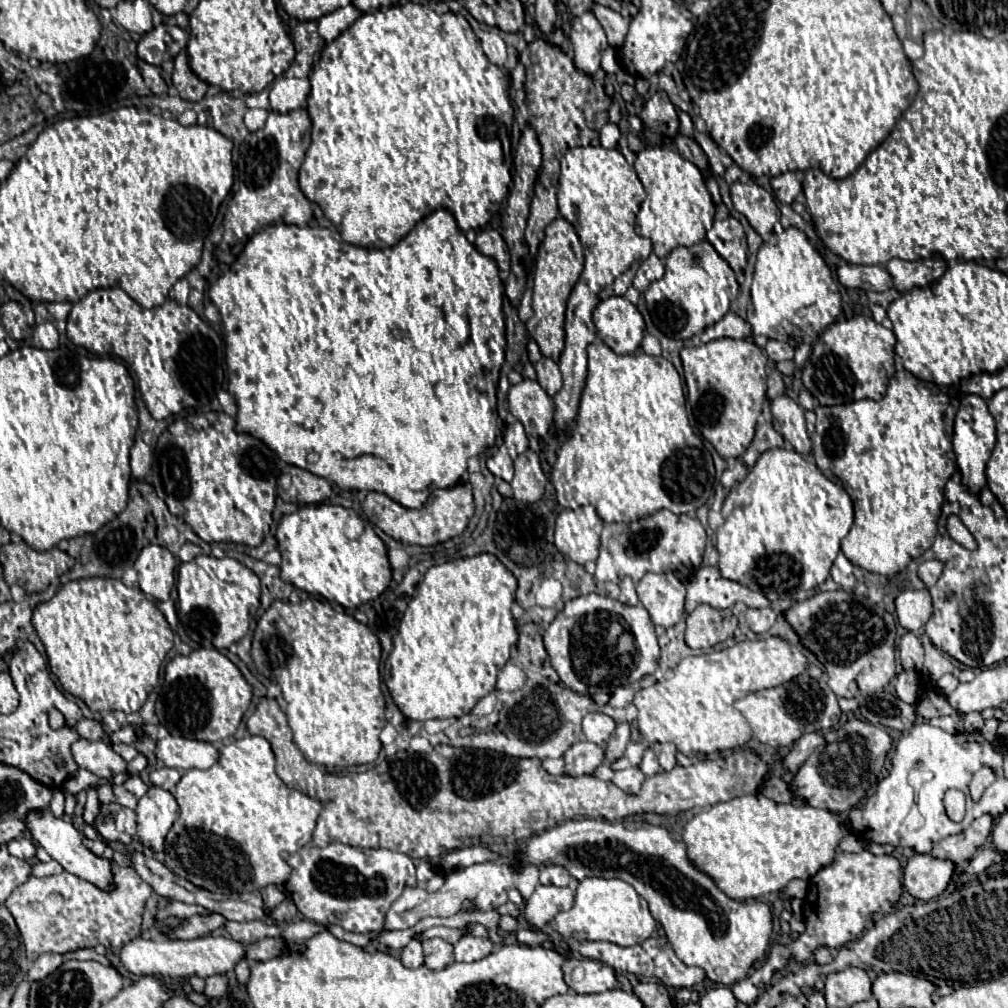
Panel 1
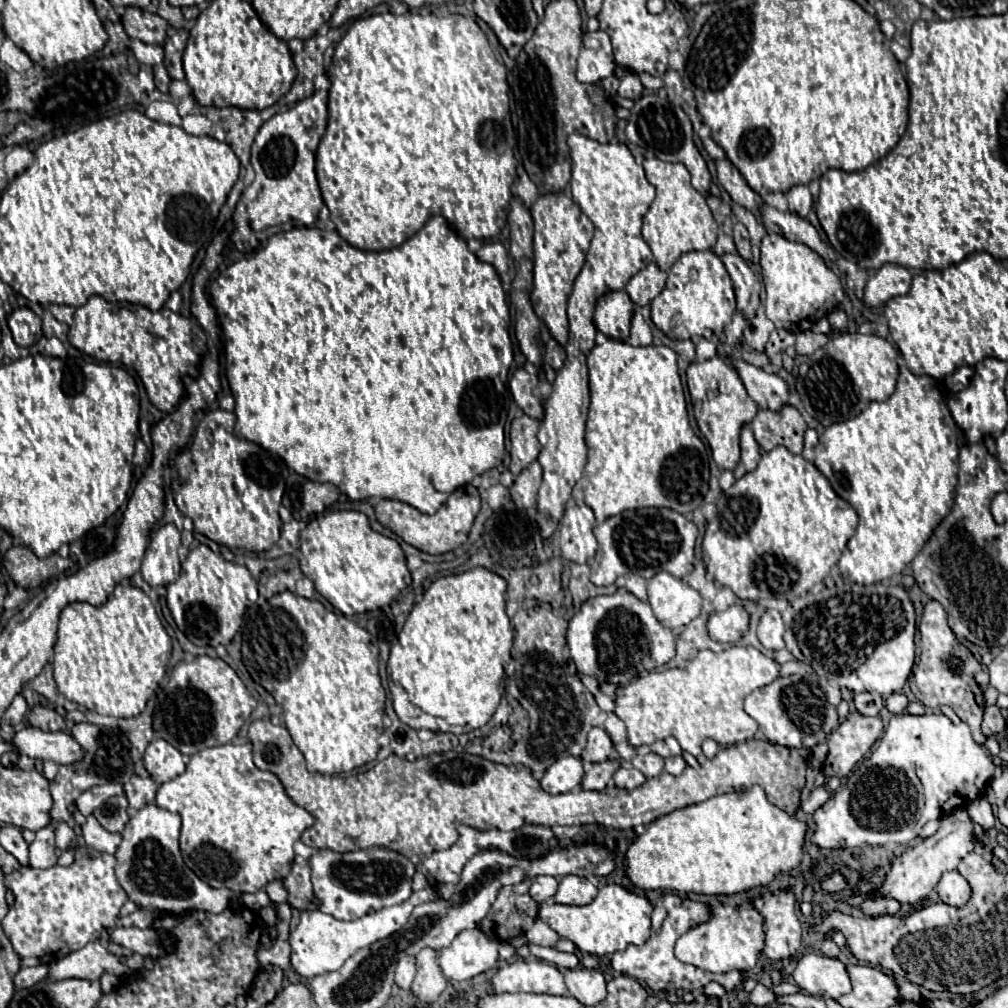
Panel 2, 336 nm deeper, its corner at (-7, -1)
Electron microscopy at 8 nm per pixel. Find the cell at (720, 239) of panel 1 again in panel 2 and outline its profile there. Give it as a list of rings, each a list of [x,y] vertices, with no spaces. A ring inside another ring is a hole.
[[[722,255],[722,263],[732,277],[734,293],[736,293],[736,311],[744,315],[744,319],[752,319],[760,305],[760,281],[754,271],[748,267],[744,259],[738,255]]]

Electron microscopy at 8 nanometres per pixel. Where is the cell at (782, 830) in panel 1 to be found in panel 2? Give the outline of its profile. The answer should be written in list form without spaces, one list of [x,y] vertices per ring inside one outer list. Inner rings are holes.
[[[754,785],[750,791],[716,795],[704,803],[688,805],[654,819],[646,825],[646,831],[630,843],[624,855],[624,867],[632,885],[646,891],[668,889],[684,893],[692,891],[702,895],[730,895],[768,885],[776,877],[776,873],[798,867],[802,859],[804,835],[806,823],[774,807],[766,799],[762,787]]]

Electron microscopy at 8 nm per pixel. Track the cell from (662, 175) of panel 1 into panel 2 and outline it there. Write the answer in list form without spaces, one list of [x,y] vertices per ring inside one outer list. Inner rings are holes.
[[[654,157],[644,161],[644,171],[646,171],[646,179],[656,189],[656,199],[644,217],[642,237],[652,249],[656,265],[662,271],[668,271],[682,253],[712,249],[716,243],[718,225],[710,213],[706,199],[690,185],[688,169],[682,163],[666,163]]]

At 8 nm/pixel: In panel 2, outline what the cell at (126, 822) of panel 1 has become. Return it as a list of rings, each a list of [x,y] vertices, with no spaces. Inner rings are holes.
[[[112,797],[110,801],[106,801],[104,805],[100,805],[94,811],[94,817],[98,819],[98,823],[110,831],[110,833],[120,833],[122,827],[128,821],[128,803],[126,797]]]

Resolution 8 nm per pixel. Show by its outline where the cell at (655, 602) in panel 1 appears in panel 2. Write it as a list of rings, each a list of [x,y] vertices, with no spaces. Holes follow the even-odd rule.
[[[660,571],[648,581],[648,601],[656,619],[668,627],[682,627],[700,615],[702,597],[682,579]]]

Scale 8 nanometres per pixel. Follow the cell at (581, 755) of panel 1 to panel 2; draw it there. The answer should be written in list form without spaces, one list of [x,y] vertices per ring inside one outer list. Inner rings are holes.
[[[562,757],[544,773],[544,777],[540,779],[540,787],[550,795],[568,793],[580,785],[582,777],[584,777],[582,759]]]

